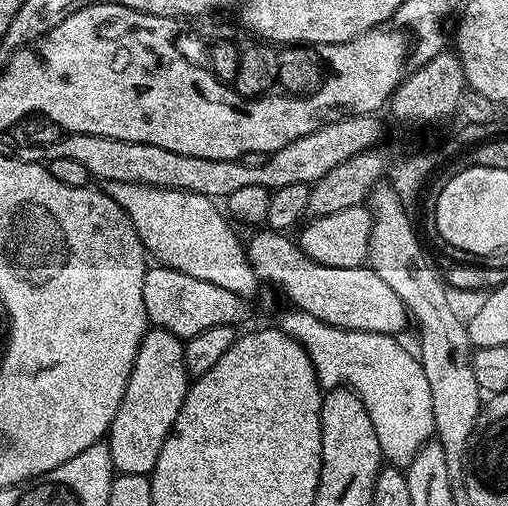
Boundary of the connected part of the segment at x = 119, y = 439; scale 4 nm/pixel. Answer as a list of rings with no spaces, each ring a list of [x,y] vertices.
[[[162,327],[146,331],[137,350],[123,401],[107,432],[114,472],[152,476],[155,461],[159,461],[159,449],[163,449],[163,441],[167,441],[179,417],[179,409],[183,409],[190,382],[191,376],[185,369],[184,342]]]

